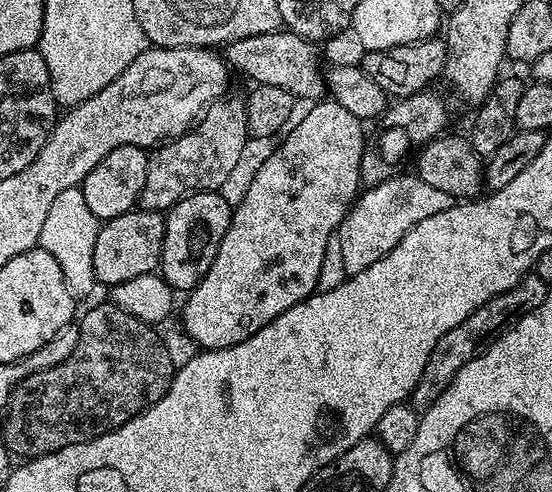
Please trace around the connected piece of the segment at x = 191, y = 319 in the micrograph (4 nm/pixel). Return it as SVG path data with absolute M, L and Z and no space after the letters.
M328 97L323 101L313 102L309 107L312 108L301 119L299 116L291 124L290 130L279 140L281 143L261 161L260 168L253 173L252 180L249 181L248 188L245 189L244 196L240 199L240 204L238 202L235 204L232 220L230 221L230 229L226 229L226 237L222 237L222 245L218 245L218 253L214 257L214 265L210 265L206 277L202 277L199 285L192 291L187 292L185 299L188 300L184 303L184 324L182 324L182 330L193 340L197 348L213 351L214 349L222 349L230 345L238 345L242 341L246 341L246 337L258 333L258 329L270 325L270 321L274 321L274 317L286 313L286 309L298 305L303 299L307 299L309 295L317 290L319 270L322 268L326 241L329 240L331 234L337 232L336 211L340 211L339 213L347 212L357 196L361 194L360 166L362 165L362 153L366 149L366 143L364 143L365 124L362 120L354 117L354 113L349 113L348 110L342 109L342 105L338 105L332 98Z

